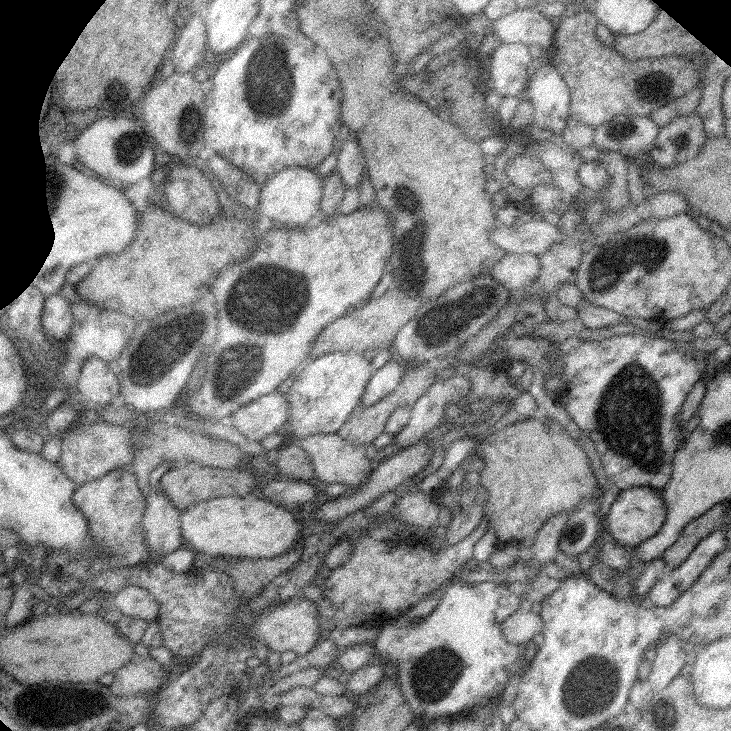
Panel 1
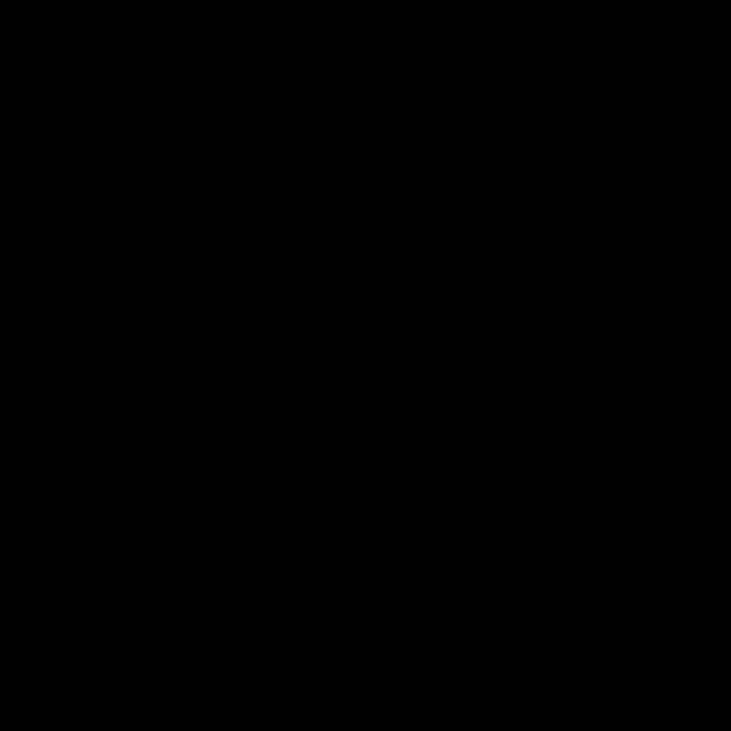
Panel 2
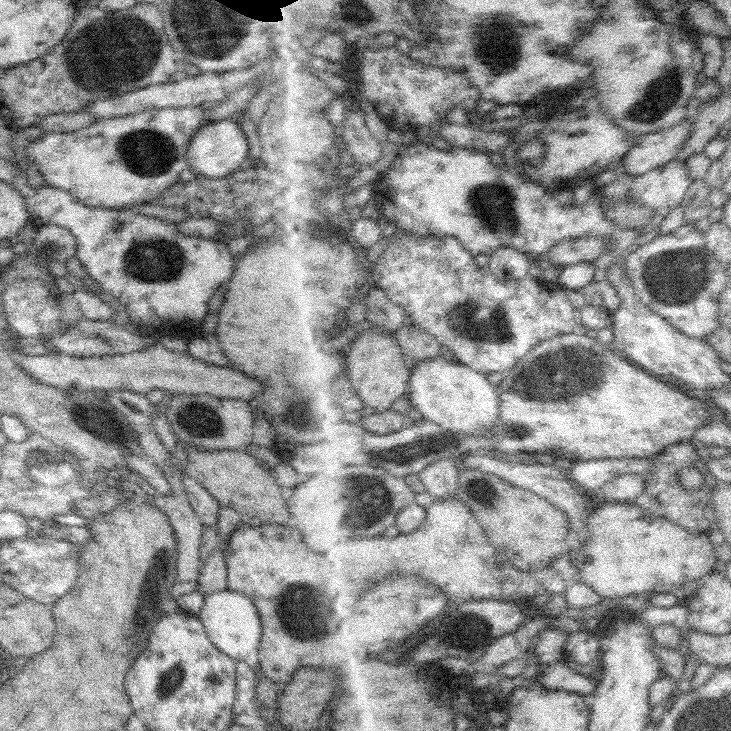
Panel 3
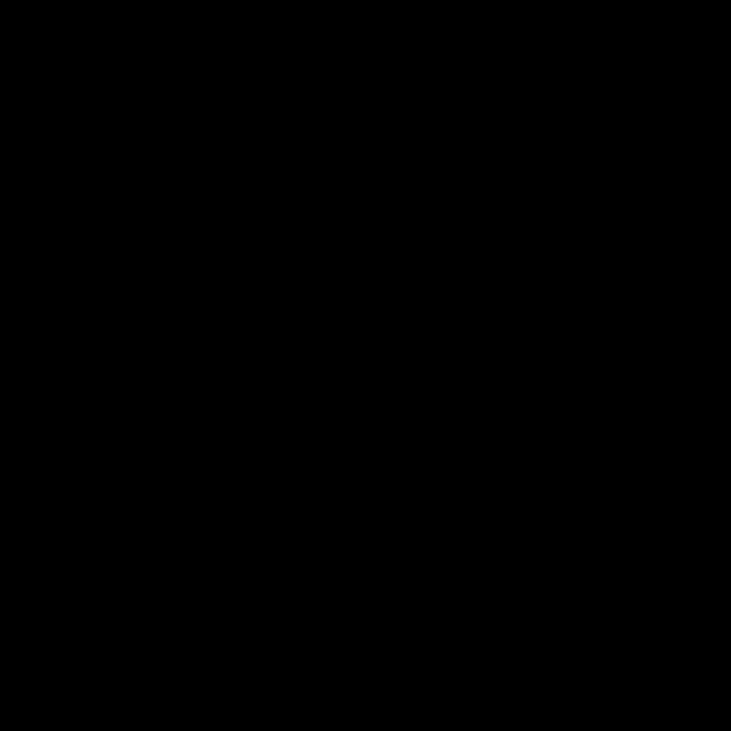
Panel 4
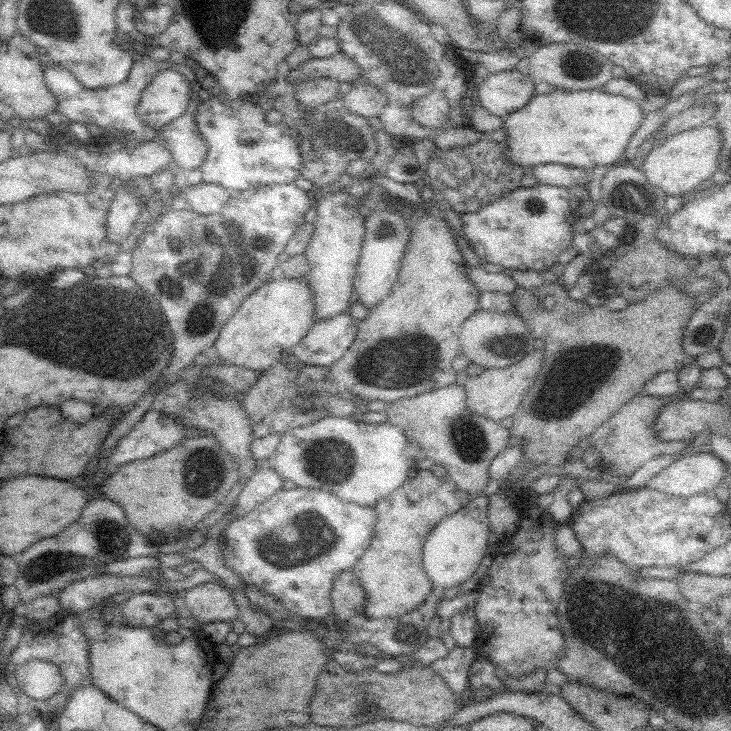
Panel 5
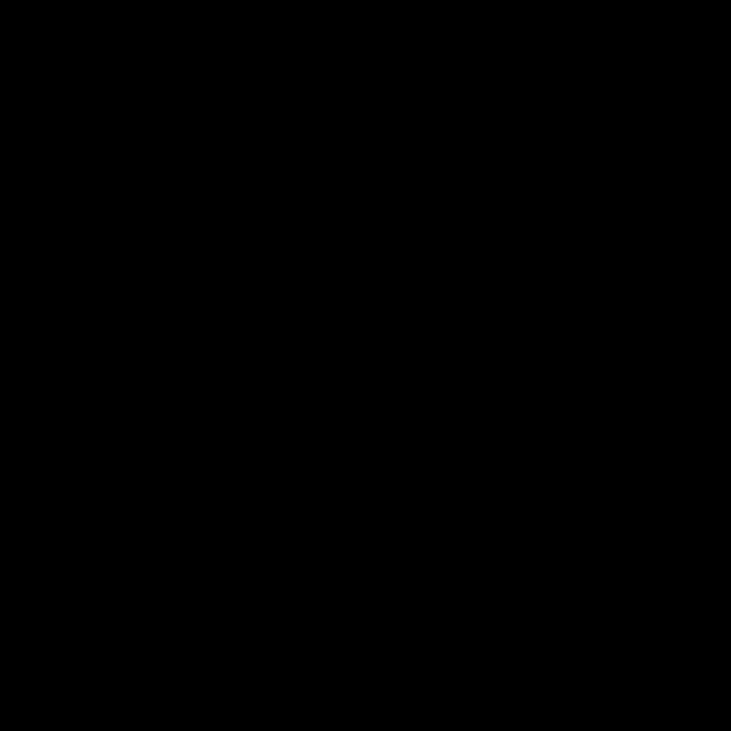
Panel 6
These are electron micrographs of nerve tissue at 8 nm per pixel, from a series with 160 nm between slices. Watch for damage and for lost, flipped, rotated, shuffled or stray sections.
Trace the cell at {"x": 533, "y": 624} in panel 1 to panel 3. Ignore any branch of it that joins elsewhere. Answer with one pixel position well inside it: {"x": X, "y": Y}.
{"x": 366, "y": 149}

